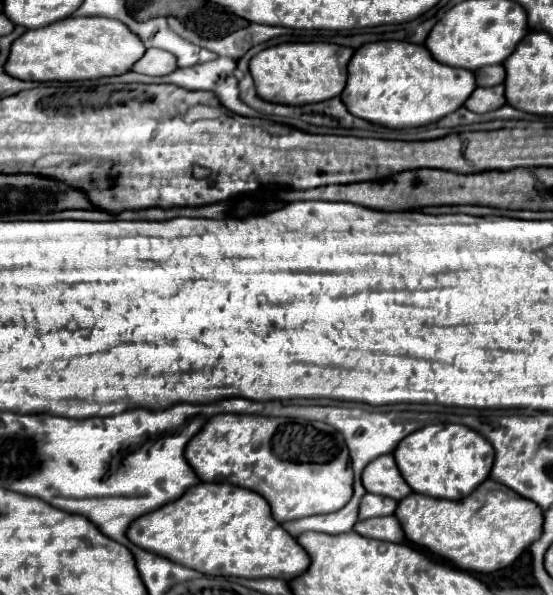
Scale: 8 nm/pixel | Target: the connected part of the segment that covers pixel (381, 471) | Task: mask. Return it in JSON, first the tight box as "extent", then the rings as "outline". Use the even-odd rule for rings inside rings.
{"extent":[362,455,412,501],"outline":[[[380,455],[380,459],[368,463],[368,467],[362,471],[362,485],[368,493],[392,497],[396,501],[412,493],[412,489],[406,487],[406,481],[402,479],[392,455]]]}

